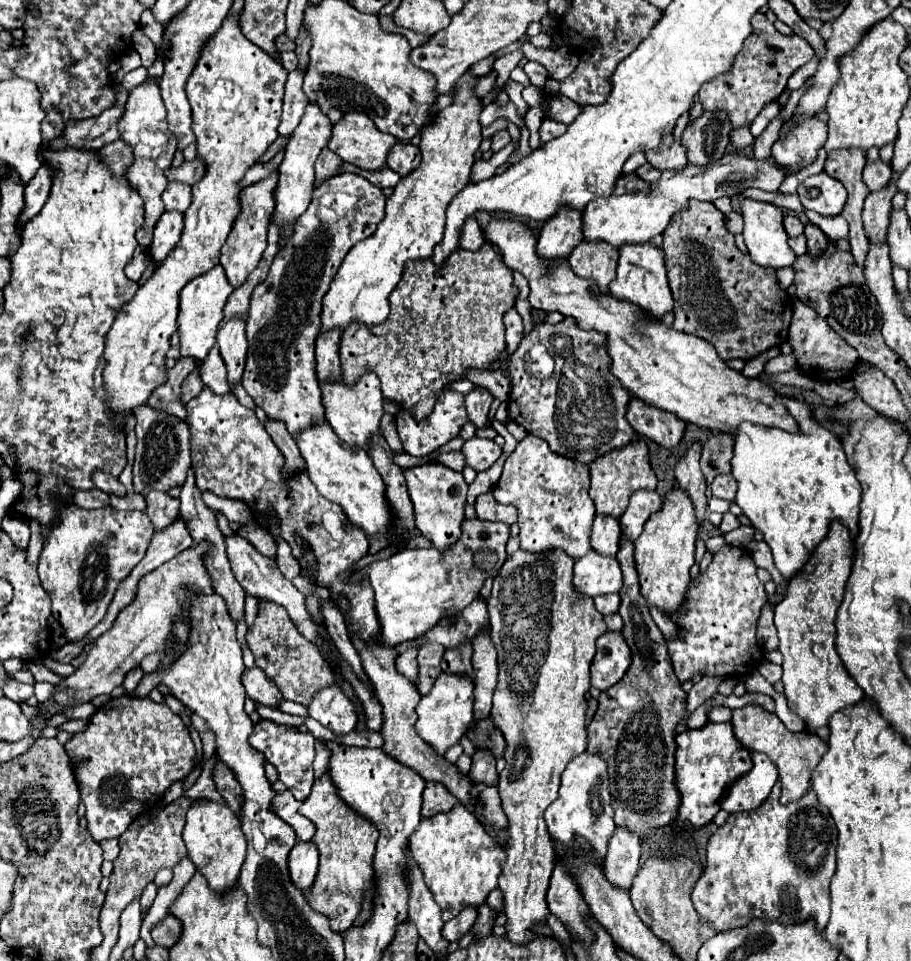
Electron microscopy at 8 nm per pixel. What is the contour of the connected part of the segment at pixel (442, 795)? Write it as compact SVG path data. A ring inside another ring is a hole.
M427 782L425 790L423 790L423 816L435 816L439 812L447 812L453 806L457 806L459 800L455 800L455 796L439 782Z

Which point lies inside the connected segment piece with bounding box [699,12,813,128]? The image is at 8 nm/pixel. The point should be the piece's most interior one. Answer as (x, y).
(761, 70)

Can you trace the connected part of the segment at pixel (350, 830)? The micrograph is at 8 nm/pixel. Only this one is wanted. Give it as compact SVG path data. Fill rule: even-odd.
M323 774L309 794L309 798L301 804L299 812L307 816L317 832L313 836L315 846L319 848L319 872L317 878L307 892L307 900L313 910L323 912L331 918L331 930L345 932L351 928L361 912L361 902L365 900L367 890L373 884L373 872L371 872L371 860L375 856L375 840L379 832L375 832L375 826L371 826L369 820L363 820L363 816L355 816L339 796L335 796L335 786L331 784L329 776Z

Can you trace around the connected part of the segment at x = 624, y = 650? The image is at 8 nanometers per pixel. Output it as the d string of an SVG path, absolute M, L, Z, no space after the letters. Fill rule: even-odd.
M605 632L597 640L597 654L591 664L591 686L607 690L621 680L631 664L631 652L621 632Z

